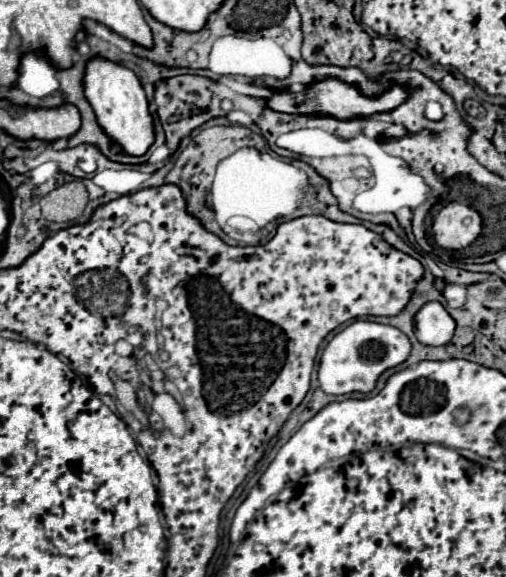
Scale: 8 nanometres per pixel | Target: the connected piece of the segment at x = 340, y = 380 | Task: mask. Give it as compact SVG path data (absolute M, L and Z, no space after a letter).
M356 320L348 324L342 332L338 332L326 346L318 366L318 382L326 394L342 396L350 392L372 392L376 386L378 376L402 364L410 354L410 340L404 332L394 326L370 322L370 320Z

